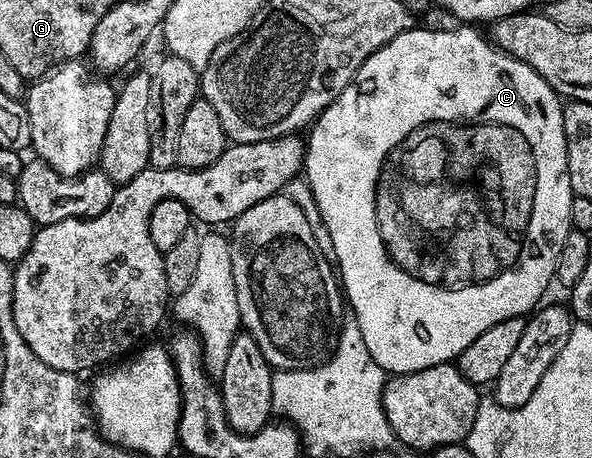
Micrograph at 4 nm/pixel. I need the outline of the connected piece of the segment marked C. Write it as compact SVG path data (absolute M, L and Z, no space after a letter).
M421 25L399 33L395 41L387 41L383 49L371 53L363 61L355 77L339 93L339 97L313 120L307 131L303 178L319 205L327 233L331 233L338 257L336 270L351 317L363 333L371 357L386 373L406 375L431 365L453 363L479 333L487 333L491 325L499 325L511 317L525 317L542 302L549 282L557 274L559 249L571 229L573 190L567 169L567 116L561 112L562 96L554 91L531 65L511 57L494 47L473 25L457 25L454 31L428 31Z

